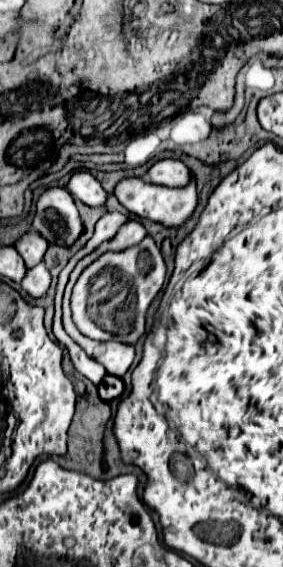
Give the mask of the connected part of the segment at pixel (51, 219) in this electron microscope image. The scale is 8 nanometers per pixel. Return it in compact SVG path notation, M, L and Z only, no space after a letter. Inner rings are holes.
M60 187L48 189L38 199L32 227L48 243L62 247L72 247L84 233L84 223L72 195Z

